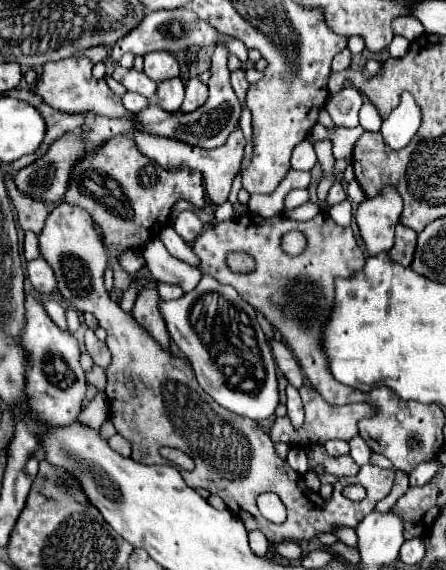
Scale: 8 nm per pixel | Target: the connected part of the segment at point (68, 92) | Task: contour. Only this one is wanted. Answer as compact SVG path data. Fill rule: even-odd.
M81 56L81 58L67 58L59 62L47 62L43 66L43 72L37 80L37 84L31 88L35 96L39 96L45 104L49 104L55 110L61 110L65 114L95 114L95 116L107 116L107 118L133 118L133 114L123 106L121 98L115 96L105 80L95 80L91 74L93 64Z

